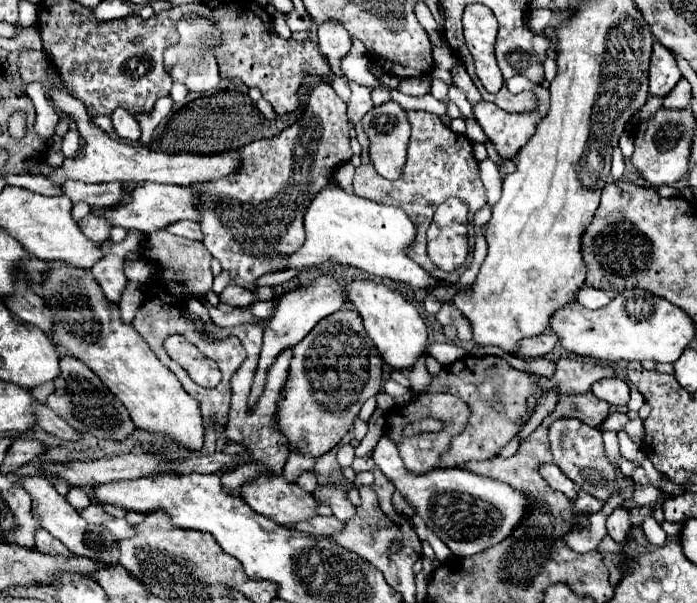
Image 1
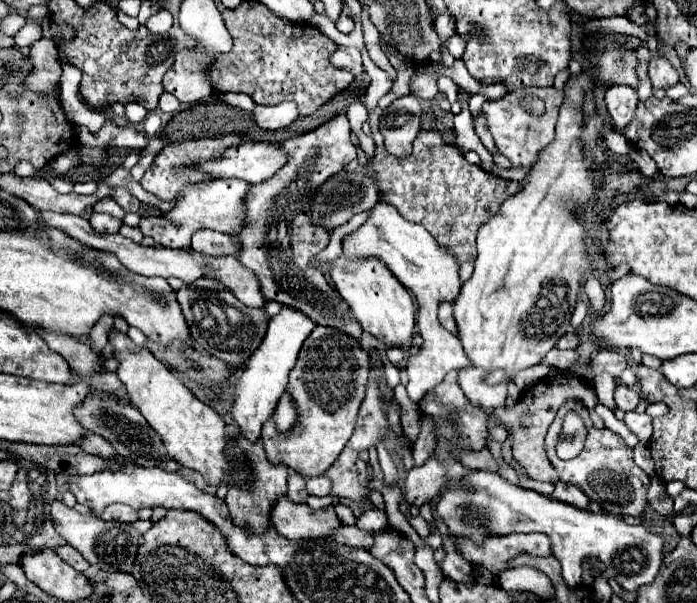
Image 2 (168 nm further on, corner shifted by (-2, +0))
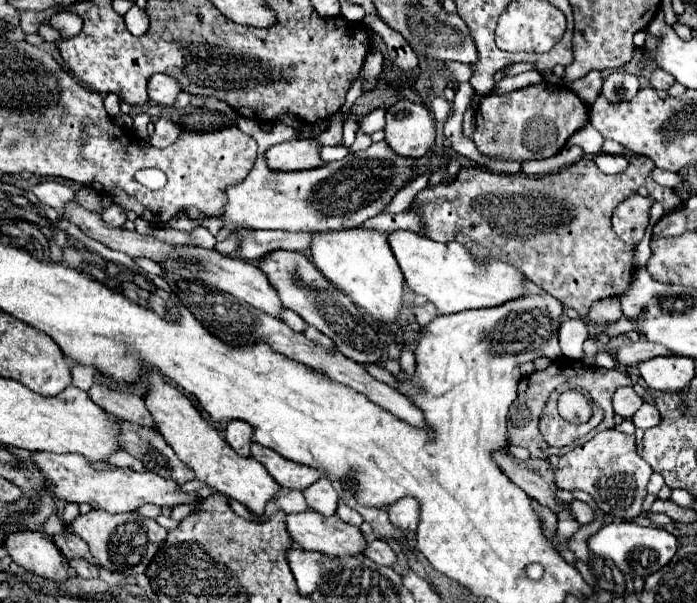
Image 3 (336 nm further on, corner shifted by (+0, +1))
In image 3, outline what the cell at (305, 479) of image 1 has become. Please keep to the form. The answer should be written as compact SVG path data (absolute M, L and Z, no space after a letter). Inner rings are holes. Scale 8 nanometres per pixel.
M325 476L319 478L315 484L305 488L303 494L305 494L305 500L307 500L311 510L321 512L323 516L335 514L337 490L335 490L335 486L333 486L333 482L329 478L325 478Z

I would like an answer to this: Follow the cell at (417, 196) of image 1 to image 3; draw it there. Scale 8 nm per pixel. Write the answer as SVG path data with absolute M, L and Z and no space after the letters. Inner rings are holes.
M631 156L629 168L621 174L603 174L593 160L579 160L577 164L551 174L541 180L525 178L519 174L493 174L475 166L463 166L451 184L435 184L423 188L411 210L421 212L423 232L437 242L459 242L463 244L477 262L499 260L519 268L529 280L547 290L551 296L561 300L565 306L577 310L581 316L589 312L595 300L623 294L633 276L633 248L623 244L611 230L611 214L619 202L633 196L645 186L657 202L663 204L665 212L671 212L681 204L671 188L663 188L651 180L649 172L655 164L647 156Z

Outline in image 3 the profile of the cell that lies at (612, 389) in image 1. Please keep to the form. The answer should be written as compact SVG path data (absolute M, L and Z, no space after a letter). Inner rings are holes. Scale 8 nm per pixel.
M625 386L625 388L619 388L613 396L613 410L615 414L619 416L625 416L625 418L631 418L639 408L641 408L643 400L635 394L635 390L631 386Z

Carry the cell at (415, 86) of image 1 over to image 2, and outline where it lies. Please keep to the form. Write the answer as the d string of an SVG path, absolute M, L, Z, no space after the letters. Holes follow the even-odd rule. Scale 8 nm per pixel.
M405 95L385 109L379 127L391 155L409 157L413 141L421 131L421 115L423 111L415 95Z

